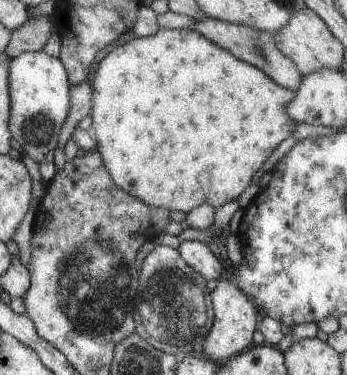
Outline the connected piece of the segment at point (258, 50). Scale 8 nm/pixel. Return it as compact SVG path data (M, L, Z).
M207 16L203 18L197 18L196 22L191 27L191 32L197 32L199 35L203 35L209 42L216 43L217 46L227 50L229 54L240 59L241 62L248 63L249 65L256 67L257 70L264 72L268 78L271 78L277 86L283 87L285 90L292 91L298 90L300 83L303 81L303 76L296 68L296 64L291 59L281 54L279 48L275 44L275 36L265 31L257 31L252 27L244 25L235 25L224 21L219 21Z

